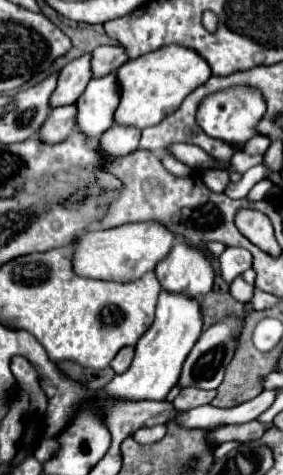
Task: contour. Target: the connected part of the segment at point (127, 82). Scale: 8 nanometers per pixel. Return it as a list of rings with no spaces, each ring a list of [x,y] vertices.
[[[180,45],[162,47],[154,53],[146,53],[138,59],[126,61],[116,71],[118,85],[120,85],[120,105],[114,113],[114,123],[124,127],[136,127],[136,129],[152,127],[160,123],[166,115],[174,113],[180,107],[182,99],[186,99],[190,91],[206,83],[210,75],[212,73],[208,63],[194,51]]]

